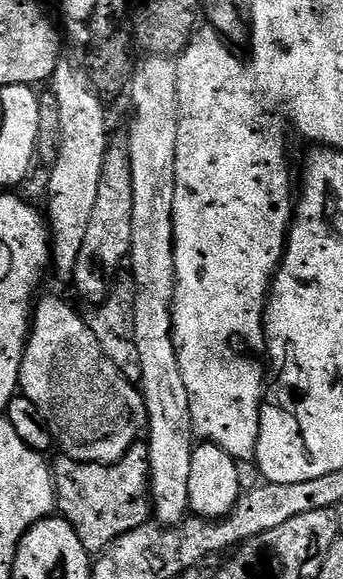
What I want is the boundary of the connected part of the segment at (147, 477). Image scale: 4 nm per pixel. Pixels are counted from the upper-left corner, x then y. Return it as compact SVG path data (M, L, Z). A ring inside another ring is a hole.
M140 440L129 448L129 452L119 462L102 466L96 462L78 462L66 456L59 456L51 466L51 477L55 480L55 500L58 513L77 532L81 544L85 544L88 554L98 556L113 540L133 532L133 528L148 525L153 518L151 504L151 465L146 441Z

